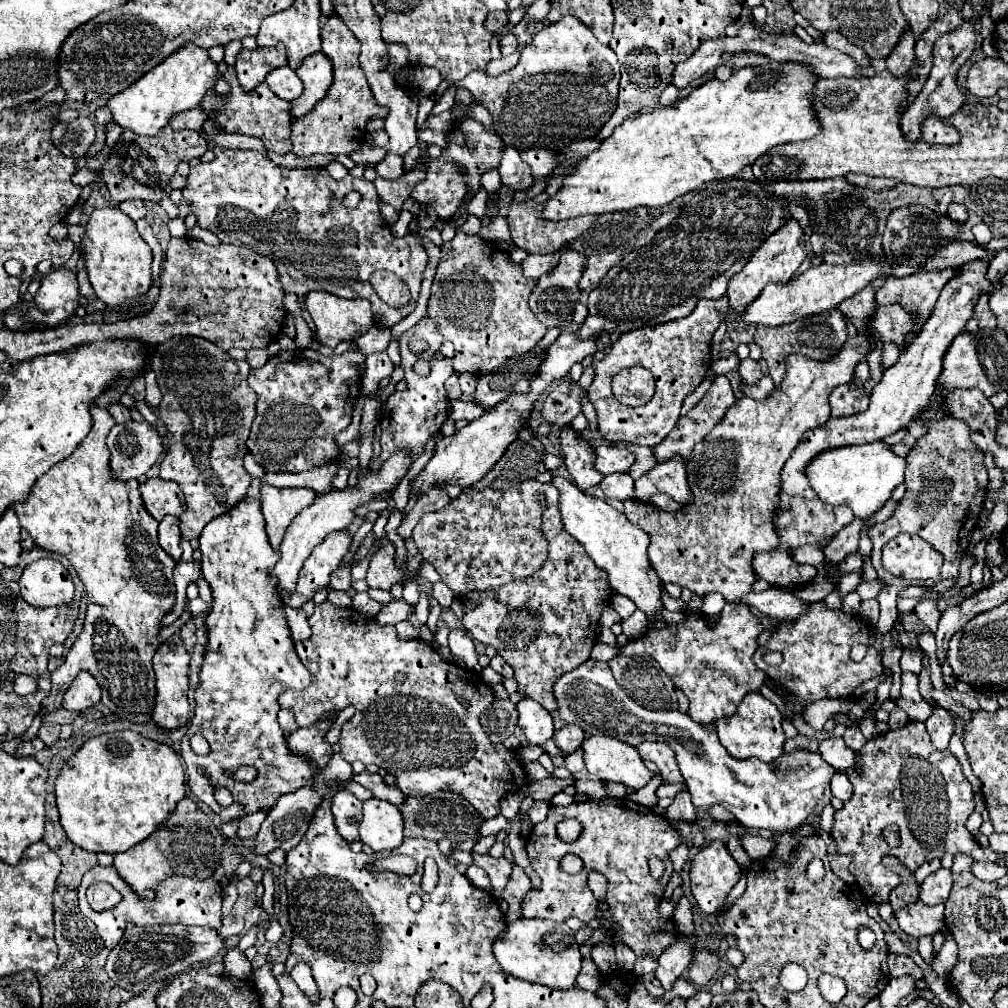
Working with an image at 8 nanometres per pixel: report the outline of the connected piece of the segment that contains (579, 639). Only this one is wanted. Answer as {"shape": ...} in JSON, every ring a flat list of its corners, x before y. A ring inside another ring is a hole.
{"shape":[[546,506,542,514,542,530,550,544,548,560,534,576,510,582,498,590,470,592,460,600,466,608,462,620,464,628,474,640,492,644,514,668,518,694,532,698,554,712,556,700,552,686,558,676,574,670,590,658,596,640,596,622,610,602,612,588,608,586,606,572,596,568,584,546,564,530,556,506]]}

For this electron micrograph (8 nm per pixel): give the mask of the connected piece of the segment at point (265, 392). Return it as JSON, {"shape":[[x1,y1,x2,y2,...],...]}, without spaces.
{"shape":[[358,346,346,350,340,356,324,356,314,348,296,348,282,350,280,354,272,356,262,368,250,370,248,386,252,386,252,390,258,396,256,418,252,422,252,430,248,436,248,450,254,456,254,460,264,470,272,472,304,472,332,462,340,452,334,436,350,424,352,408,362,392,364,362,366,356]]}

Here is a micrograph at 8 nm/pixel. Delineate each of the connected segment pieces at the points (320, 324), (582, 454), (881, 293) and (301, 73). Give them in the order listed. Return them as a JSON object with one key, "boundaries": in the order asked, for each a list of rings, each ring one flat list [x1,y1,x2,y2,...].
{"boundaries":[[[312,292,306,296,306,308,316,324,316,340,322,342,324,346,330,346,330,348,334,348,338,342,354,340,356,336,368,332,374,324,368,300,342,300,332,294]],[[562,426,558,440,564,454,564,464,570,476,574,478,574,484,580,490,588,490,590,486,596,486,602,480,602,474,596,472,592,466,594,448,572,426]],[[954,268,936,270,936,272,920,272,920,274,912,274,906,278,888,276,884,286,876,290,878,306,900,304,904,310,912,314,914,330,904,336,902,352,908,350,912,338,916,338,916,334,922,330,926,318,932,314,932,308,938,300,940,290,952,276,956,276]],[[316,52,296,68,296,74,304,82,304,92,296,100,292,100,292,118,308,114,316,106,316,102,324,98,328,86,332,84,332,62,324,52]]]}

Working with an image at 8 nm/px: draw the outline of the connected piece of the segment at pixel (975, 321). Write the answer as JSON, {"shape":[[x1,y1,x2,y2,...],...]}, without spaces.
{"shape":[[982,294,974,306,974,316,966,324,966,330,974,334,978,330,994,330,994,328,996,328,996,318,988,308,988,294]]}

